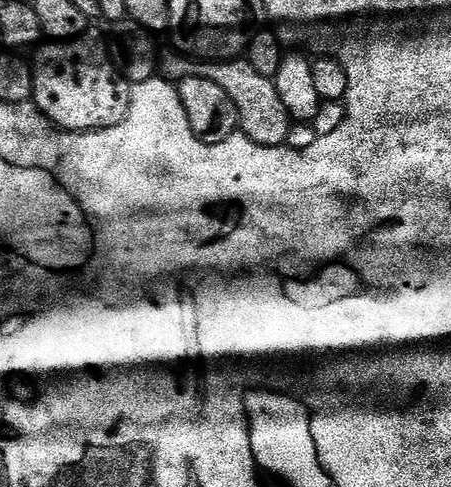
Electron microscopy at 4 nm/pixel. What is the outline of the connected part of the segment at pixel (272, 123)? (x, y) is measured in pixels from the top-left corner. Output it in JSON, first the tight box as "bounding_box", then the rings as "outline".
{"bounding_box":[159,48,291,146],"outline":[[[169,48],[159,58],[159,70],[170,82],[176,84],[184,78],[199,76],[207,80],[215,80],[219,88],[231,96],[237,109],[239,130],[260,146],[283,146],[287,140],[287,132],[291,119],[287,108],[283,108],[283,100],[279,100],[279,92],[275,88],[272,78],[259,76],[255,68],[251,68],[248,60],[198,60],[196,57]]]}

